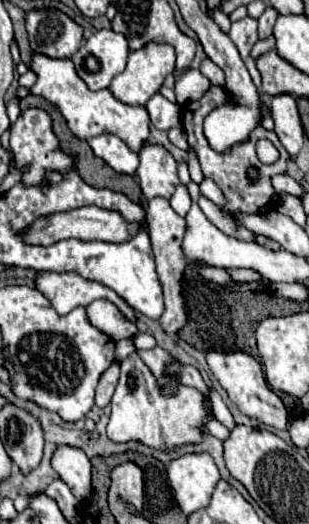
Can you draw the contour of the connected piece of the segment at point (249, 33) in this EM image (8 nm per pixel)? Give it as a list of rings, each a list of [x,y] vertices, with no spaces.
[[[244,17],[240,21],[234,21],[232,23],[232,29],[228,33],[228,37],[232,39],[232,43],[236,45],[242,61],[246,63],[246,67],[252,77],[253,83],[256,87],[261,86],[261,75],[256,68],[255,60],[250,57],[250,51],[252,51],[252,45],[258,41],[258,31],[256,31],[258,23],[256,19],[252,17]]]

